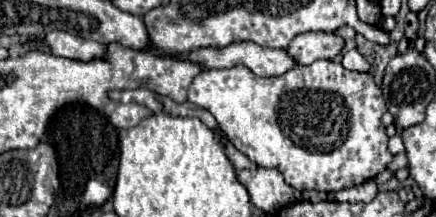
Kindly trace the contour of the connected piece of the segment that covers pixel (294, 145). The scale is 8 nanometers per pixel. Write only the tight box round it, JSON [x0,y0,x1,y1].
[188,60,392,192]

